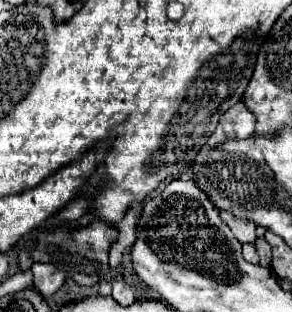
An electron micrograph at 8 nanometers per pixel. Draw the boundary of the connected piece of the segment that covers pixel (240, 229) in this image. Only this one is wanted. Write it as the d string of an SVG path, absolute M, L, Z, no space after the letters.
M221 212L221 218L231 226L235 238L241 242L241 244L251 244L257 240L257 234L255 234L255 222L249 222L249 220L243 220L243 218L237 218L235 214L231 212Z

